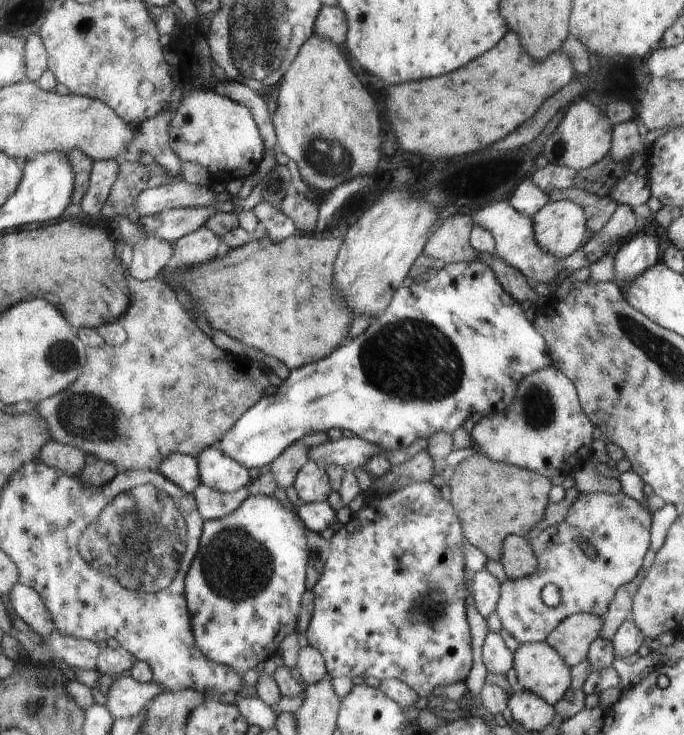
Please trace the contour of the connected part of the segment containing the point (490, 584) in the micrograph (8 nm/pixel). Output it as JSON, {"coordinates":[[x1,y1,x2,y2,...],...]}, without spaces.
{"coordinates":[[486,569,476,572,472,578,472,598,476,609,485,619,496,611,500,586,500,582]]}

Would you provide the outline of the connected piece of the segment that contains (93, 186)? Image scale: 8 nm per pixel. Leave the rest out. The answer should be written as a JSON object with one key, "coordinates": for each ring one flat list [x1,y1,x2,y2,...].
{"coordinates":[[95,160,93,162,88,190,84,194,80,207,86,214,98,214,103,210,107,199,111,197,112,186,119,177,119,164,115,160]]}

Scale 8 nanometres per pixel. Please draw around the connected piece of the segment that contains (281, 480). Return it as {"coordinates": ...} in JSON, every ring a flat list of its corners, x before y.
{"coordinates":[[298,442,287,449,279,458,271,463,268,470,276,480,278,488,289,488,295,484,295,479,299,471,303,469,308,462,307,447]]}

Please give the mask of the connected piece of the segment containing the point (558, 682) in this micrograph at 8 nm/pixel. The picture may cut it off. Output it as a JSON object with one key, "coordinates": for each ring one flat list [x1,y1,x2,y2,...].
{"coordinates":[[546,641,519,645,515,653,515,672,522,689,540,696,550,706,561,701,571,689,571,667]]}

